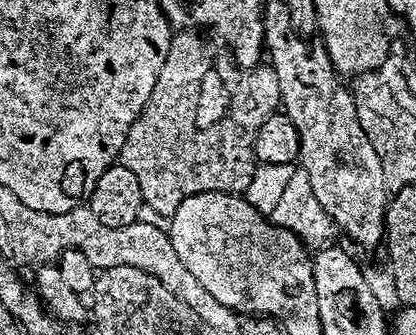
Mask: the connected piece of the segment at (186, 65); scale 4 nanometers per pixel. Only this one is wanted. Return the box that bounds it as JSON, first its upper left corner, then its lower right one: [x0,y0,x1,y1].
[119,29,282,217]

